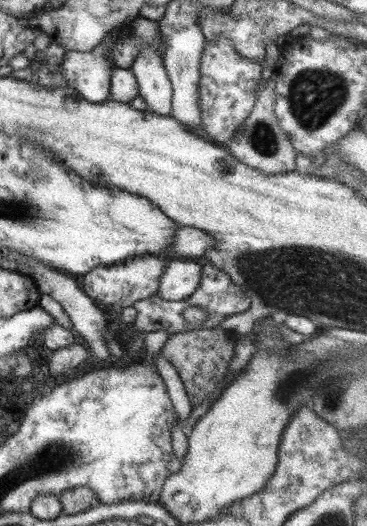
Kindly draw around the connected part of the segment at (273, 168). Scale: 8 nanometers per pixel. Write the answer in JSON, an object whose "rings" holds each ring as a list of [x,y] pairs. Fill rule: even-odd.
{"rings":[[[273,78],[265,84],[261,81],[259,91],[255,93],[255,106],[248,119],[239,126],[233,134],[233,138],[224,147],[241,163],[266,173],[266,175],[278,175],[280,173],[295,170],[295,156],[298,154],[293,147],[291,139],[285,135],[285,131],[279,127],[275,110],[275,87]]]}

